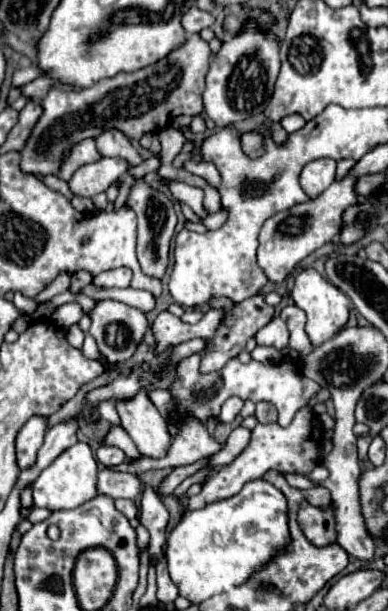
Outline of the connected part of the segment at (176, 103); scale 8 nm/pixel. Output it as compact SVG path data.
M191 34L183 46L175 48L167 54L167 58L155 62L155 66L145 66L143 70L135 70L131 74L117 74L115 78L99 80L95 86L79 92L51 88L41 100L43 116L21 150L21 170L35 176L57 174L63 152L83 138L95 138L103 130L117 128L125 136L139 140L145 132L153 132L155 128L159 132L167 128L179 114L201 114L201 94L205 90L209 60L209 44L199 34Z

